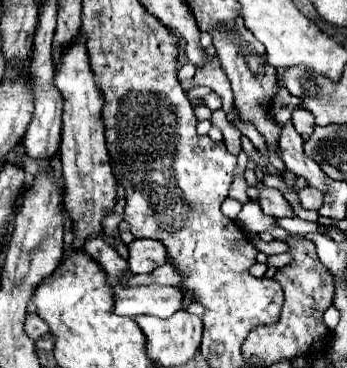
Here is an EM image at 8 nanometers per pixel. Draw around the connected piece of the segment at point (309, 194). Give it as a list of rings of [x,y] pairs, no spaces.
[[[307,186],[305,190],[301,190],[299,192],[299,198],[301,198],[303,208],[307,208],[307,210],[321,208],[321,192],[319,190],[313,190],[311,186]]]

